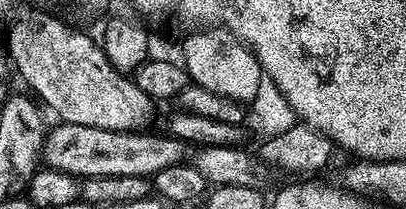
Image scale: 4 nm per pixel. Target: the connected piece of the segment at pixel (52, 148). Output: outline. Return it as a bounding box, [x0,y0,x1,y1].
[43,122,193,178]

